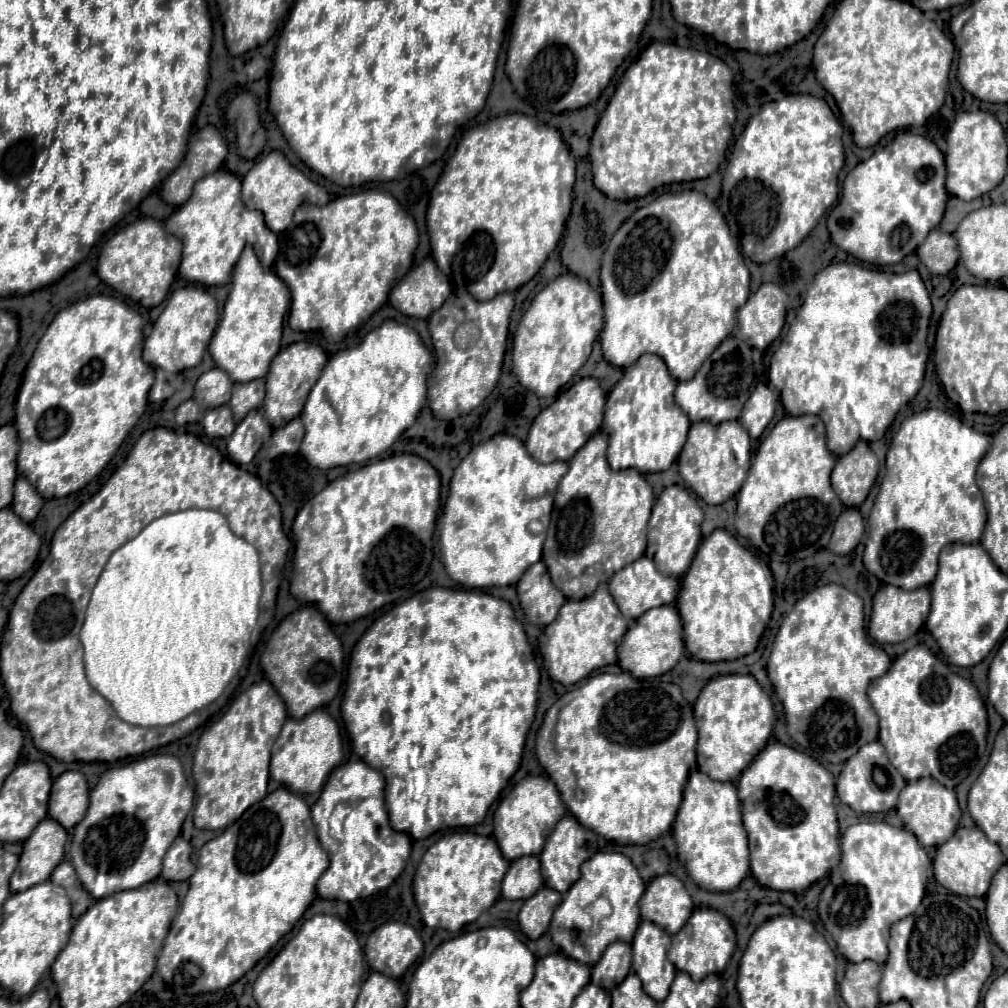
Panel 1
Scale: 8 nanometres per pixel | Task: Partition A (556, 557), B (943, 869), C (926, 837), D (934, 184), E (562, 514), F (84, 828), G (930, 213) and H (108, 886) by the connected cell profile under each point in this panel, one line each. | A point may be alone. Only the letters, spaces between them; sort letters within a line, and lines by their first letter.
A E
B
C
D G
F H

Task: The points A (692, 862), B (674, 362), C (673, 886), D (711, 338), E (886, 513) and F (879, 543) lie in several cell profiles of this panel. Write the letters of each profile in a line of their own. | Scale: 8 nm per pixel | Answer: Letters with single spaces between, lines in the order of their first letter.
A
B D
C
E F

